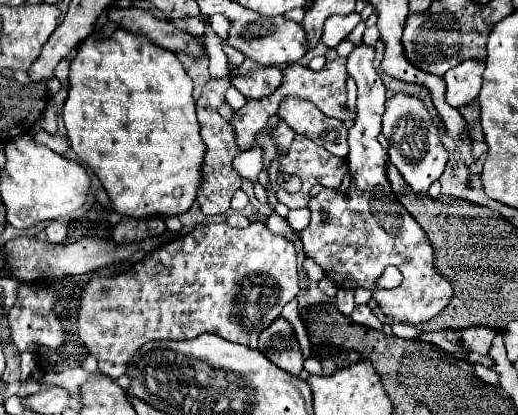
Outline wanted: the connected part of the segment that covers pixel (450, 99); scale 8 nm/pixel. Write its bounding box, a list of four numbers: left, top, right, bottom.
[445,59,485,107]

